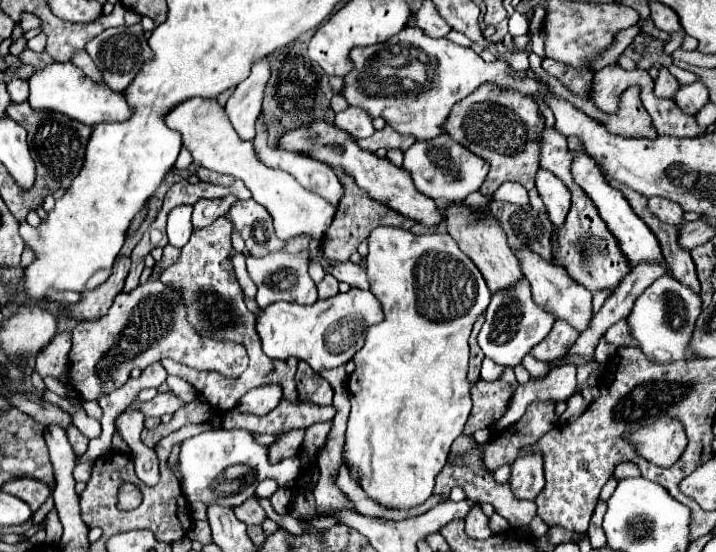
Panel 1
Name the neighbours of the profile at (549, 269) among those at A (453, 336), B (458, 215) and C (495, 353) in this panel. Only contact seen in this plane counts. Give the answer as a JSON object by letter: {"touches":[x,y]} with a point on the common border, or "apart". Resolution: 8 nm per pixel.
{"A":"apart","B":{"touches":[518,262]},"C":{"touches":[535,302]}}

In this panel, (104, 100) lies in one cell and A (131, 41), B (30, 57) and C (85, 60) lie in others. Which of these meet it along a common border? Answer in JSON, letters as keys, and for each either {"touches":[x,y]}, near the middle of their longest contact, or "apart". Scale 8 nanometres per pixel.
{"A":{"touches":[110,88]},"B":{"touches":[44,66]},"C":{"touches":[85,73]}}

